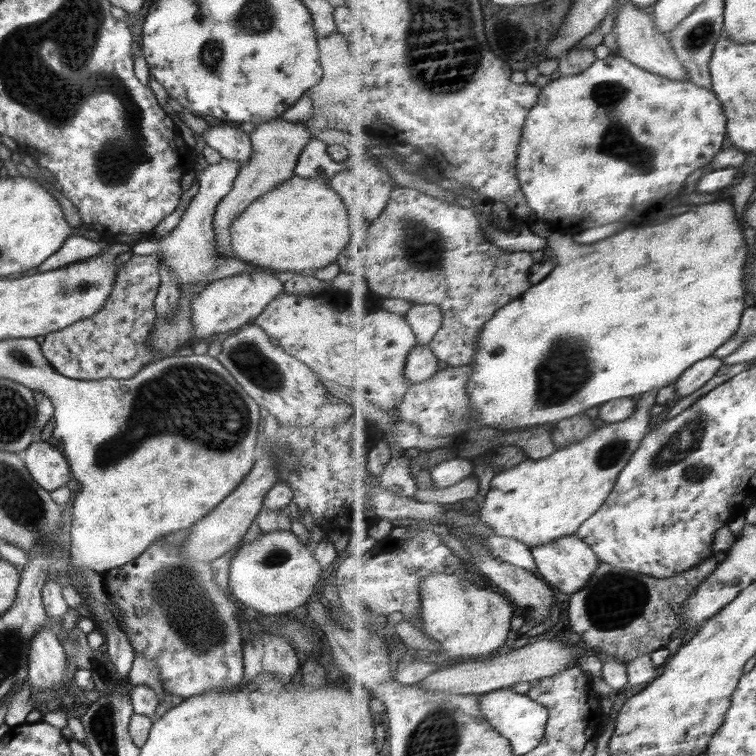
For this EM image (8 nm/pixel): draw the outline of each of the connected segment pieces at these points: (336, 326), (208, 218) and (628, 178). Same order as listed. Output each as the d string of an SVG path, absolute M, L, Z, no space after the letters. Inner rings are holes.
M282 292L252 324L278 340L288 354L309 366L318 377L357 392L364 390L376 406L396 409L413 385L406 372L410 353L419 341L409 319L394 311L374 308L368 314L348 314L336 301L336 297L326 300L326 294L314 300L314 295Z
M221 158L216 164L210 164L200 169L198 194L192 198L178 226L162 238L151 237L138 241L133 245L132 252L140 256L159 255L167 270L174 275L174 280L178 282L180 289L194 286L194 284L202 284L202 282L209 283L221 278L251 273L274 273L274 276L283 282L288 274L282 271L271 272L242 260L234 260L233 257L224 258L219 254L218 247L216 247L216 241L214 241L216 234L213 226L214 213L216 213L216 208L222 198L225 198L232 190L240 166L241 163L234 162L234 160Z
M611 54L605 59L598 59L588 70L580 74L561 76L550 85L546 85L540 93L538 106L526 121L525 130L521 152L518 153L518 178L521 179L522 191L528 196L530 209L534 208L542 222L578 222L578 230L591 230L590 226L602 226L602 222L618 222L618 218L622 218L622 208L626 206L632 206L634 210L638 209L636 206L642 206L642 209L647 206L658 207L658 202L666 202L666 198L674 198L674 194L684 194L686 180L692 176L692 172L700 168L708 170L706 166L710 166L722 152L729 136L729 118L722 100L714 90L691 80L674 80L654 74L634 64L629 58ZM594 204L602 204L602 210L594 210Z

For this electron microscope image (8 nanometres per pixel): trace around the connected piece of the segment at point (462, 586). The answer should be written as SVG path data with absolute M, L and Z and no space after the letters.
M432 574L422 585L422 600L423 623L420 630L440 642L449 656L488 656L502 648L510 638L516 607L501 590L476 586L474 582L458 578L456 574Z

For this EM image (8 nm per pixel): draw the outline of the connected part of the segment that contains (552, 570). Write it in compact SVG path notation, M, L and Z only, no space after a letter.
M577 535L560 538L542 546L534 546L532 552L537 560L539 571L547 582L569 595L585 589L603 562L593 546Z

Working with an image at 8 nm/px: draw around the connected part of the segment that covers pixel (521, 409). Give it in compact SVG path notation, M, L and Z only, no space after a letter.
M698 202L698 207L688 214L682 214L666 224L646 226L646 228L632 228L624 230L612 238L606 238L598 244L582 244L574 242L572 236L550 236L549 247L556 254L559 262L556 269L550 273L546 280L534 285L530 292L523 294L516 301L504 306L496 313L496 317L486 323L485 330L481 333L481 348L478 356L474 357L471 366L474 366L473 380L470 381L470 398L474 404L474 418L470 424L475 426L492 426L502 431L530 428L530 426L549 425L559 423L565 419L577 417L579 414L604 405L619 398L628 398L636 394L644 394L654 389L676 384L686 370L693 368L698 361L714 356L716 351L726 342L737 337L741 330L742 319L746 312L747 283L744 282L744 266L750 252L748 241L744 238L745 231L736 215L733 202Z

